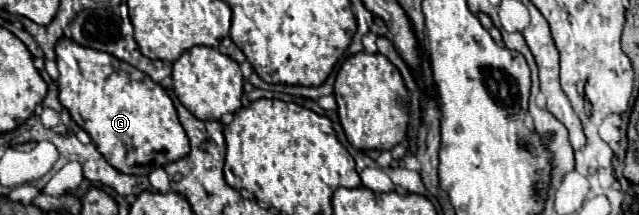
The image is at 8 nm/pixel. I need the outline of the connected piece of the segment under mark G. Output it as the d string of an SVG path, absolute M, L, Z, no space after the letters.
M62 38L56 44L56 64L60 70L58 90L62 106L68 108L72 120L90 134L92 144L98 148L98 152L102 152L102 156L106 156L106 160L110 160L110 166L118 168L118 172L148 176L154 168L180 160L182 156L186 156L186 152L190 152L190 140L186 140L186 132L178 120L172 98L144 72L122 60L116 60L106 52L78 46L68 38Z

